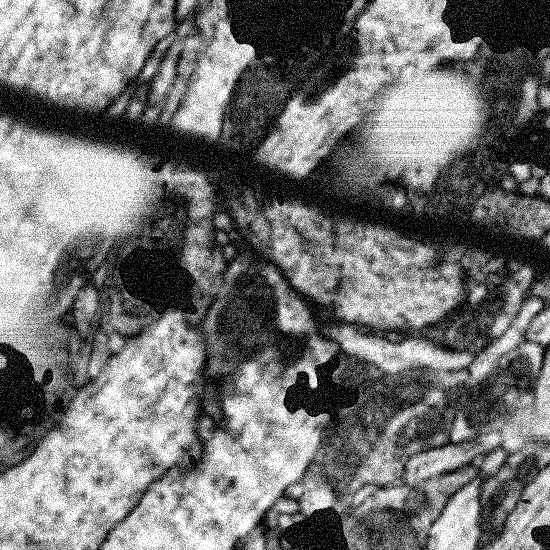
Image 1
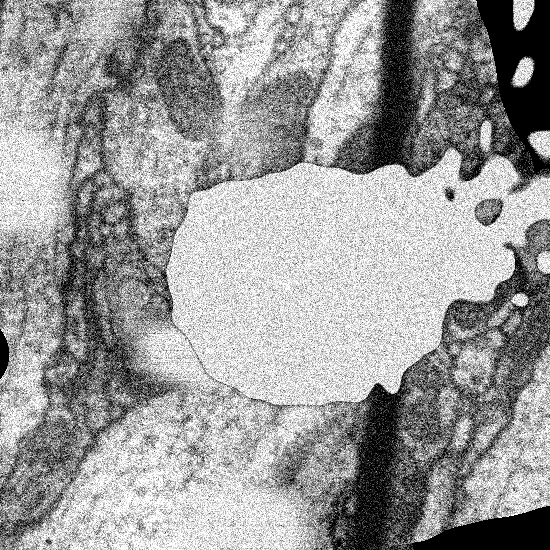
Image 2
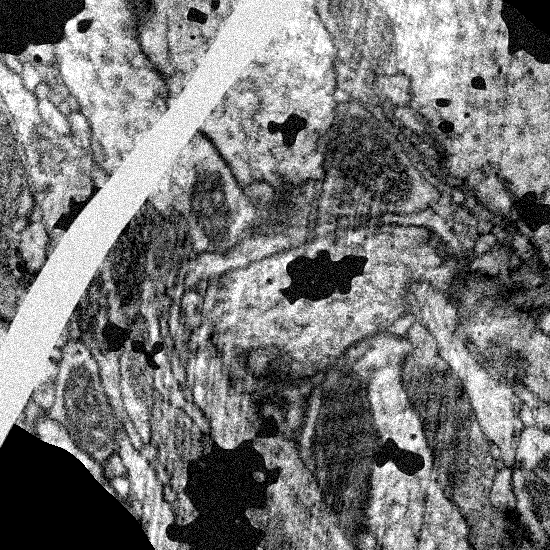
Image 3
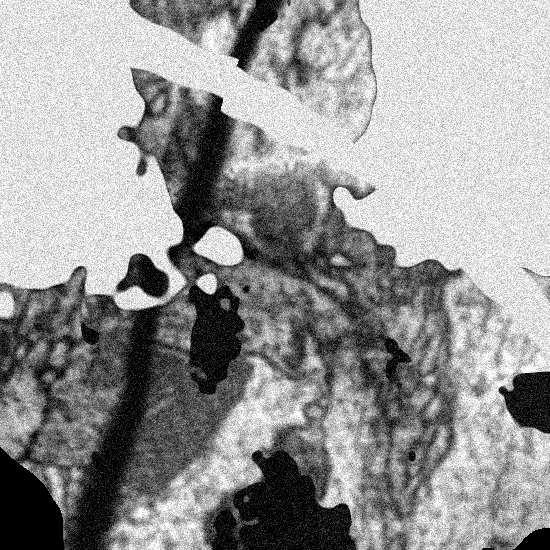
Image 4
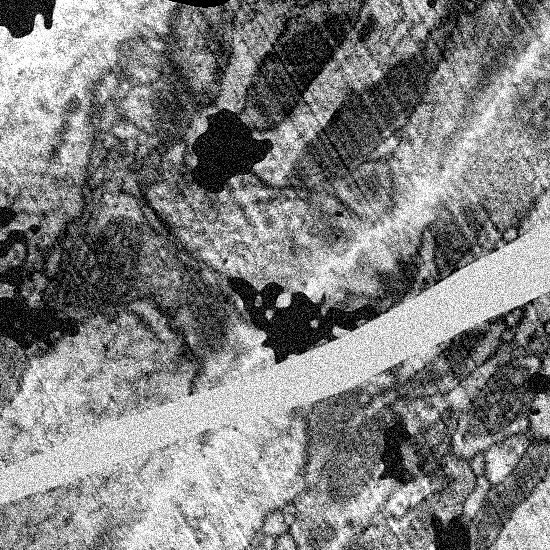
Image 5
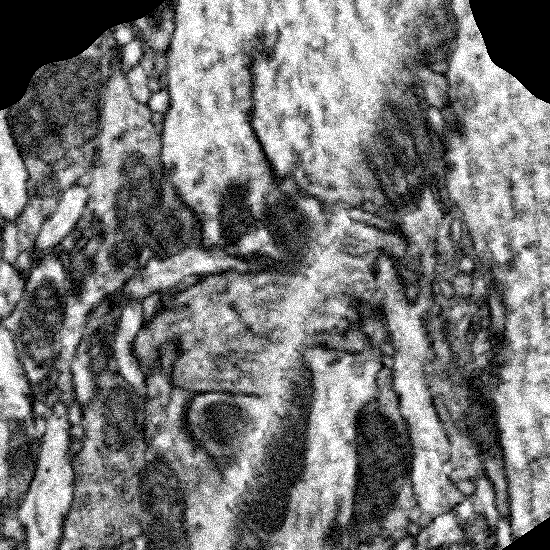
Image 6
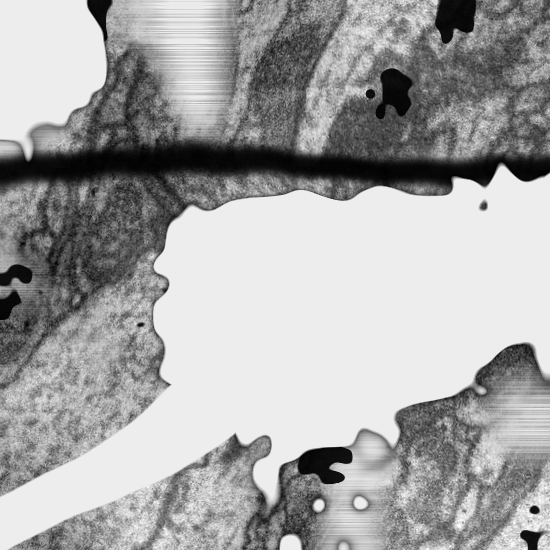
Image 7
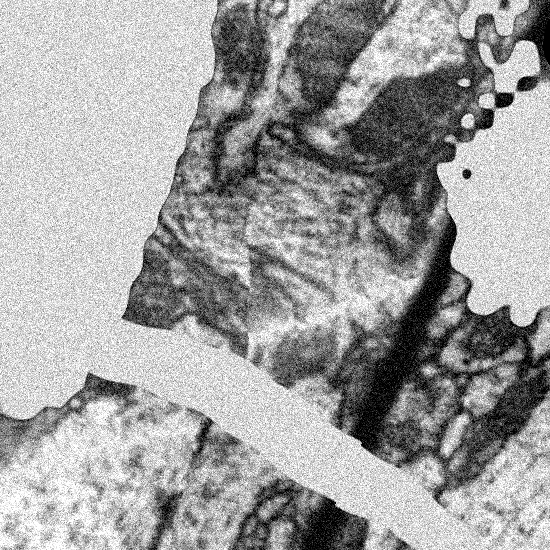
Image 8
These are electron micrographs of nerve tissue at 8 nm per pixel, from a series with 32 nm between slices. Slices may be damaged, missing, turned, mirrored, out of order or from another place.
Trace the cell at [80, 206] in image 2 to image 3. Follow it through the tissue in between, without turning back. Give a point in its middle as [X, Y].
[525, 250]

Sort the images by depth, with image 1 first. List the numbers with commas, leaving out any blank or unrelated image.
1, 4, 6, 5, 3, 8, 7, 2

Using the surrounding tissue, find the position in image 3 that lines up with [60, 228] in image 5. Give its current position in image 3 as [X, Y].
[434, 142]

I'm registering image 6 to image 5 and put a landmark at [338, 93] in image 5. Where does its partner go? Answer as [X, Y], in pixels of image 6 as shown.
[321, 469]

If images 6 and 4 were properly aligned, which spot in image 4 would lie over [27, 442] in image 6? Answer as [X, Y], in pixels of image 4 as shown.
[6, 351]

